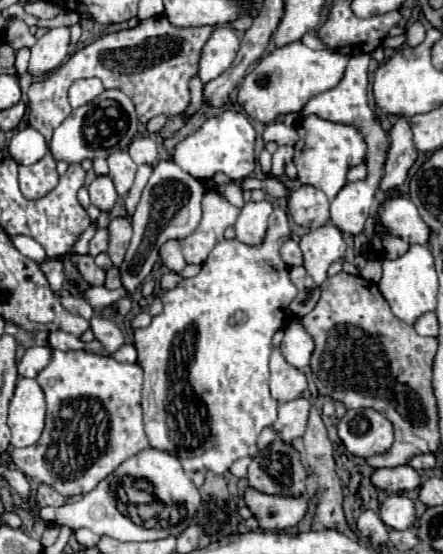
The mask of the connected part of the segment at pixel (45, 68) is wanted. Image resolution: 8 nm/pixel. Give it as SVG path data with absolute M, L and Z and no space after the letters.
M68 27L50 29L44 37L40 37L38 43L32 47L28 73L40 77L58 69L64 57L68 55L68 39L70 39Z

